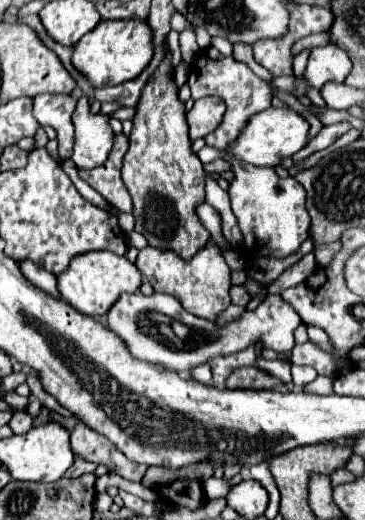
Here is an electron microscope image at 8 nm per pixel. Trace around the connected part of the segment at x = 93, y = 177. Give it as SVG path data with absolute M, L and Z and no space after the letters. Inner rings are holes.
M123 132L115 134L113 148L111 148L105 164L101 164L93 170L79 170L79 178L83 178L91 188L95 188L99 194L103 194L109 200L109 204L113 204L121 212L133 210L131 196L121 180L121 166L123 166L123 156L127 154L127 148L129 148L129 138Z

